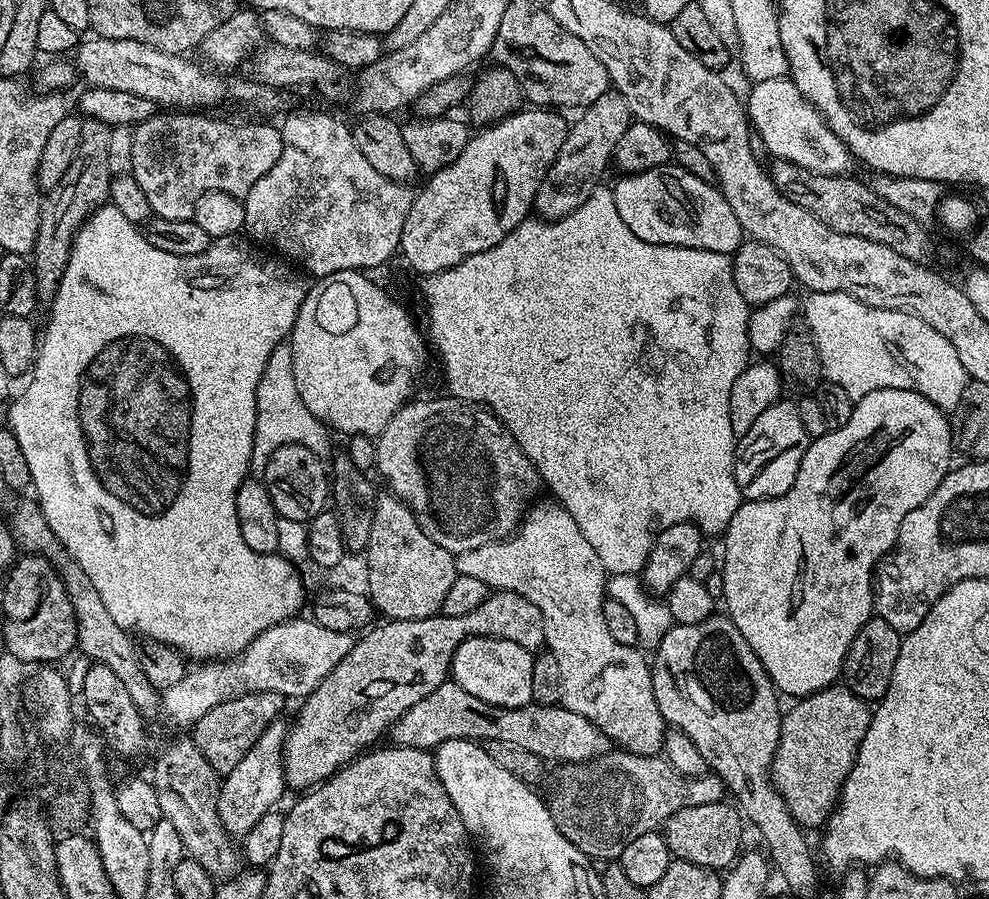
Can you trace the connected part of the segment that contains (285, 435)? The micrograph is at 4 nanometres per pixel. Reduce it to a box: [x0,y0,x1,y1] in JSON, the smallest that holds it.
[254,343,333,458]

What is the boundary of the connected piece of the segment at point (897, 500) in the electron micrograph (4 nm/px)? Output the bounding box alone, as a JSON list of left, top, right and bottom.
[722,390,954,698]

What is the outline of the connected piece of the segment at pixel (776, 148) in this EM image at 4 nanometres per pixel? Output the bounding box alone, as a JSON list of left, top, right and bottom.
[746,77,854,176]

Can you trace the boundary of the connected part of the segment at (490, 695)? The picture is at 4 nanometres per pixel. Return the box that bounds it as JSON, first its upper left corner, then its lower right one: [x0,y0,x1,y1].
[451,636,533,708]

